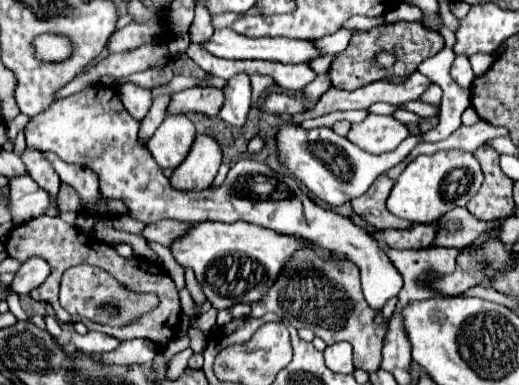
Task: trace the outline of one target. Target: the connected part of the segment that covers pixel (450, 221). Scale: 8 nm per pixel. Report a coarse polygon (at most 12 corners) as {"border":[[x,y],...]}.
{"border":[[466,207],[438,219],[432,247],[464,247],[502,221],[480,221]]}

